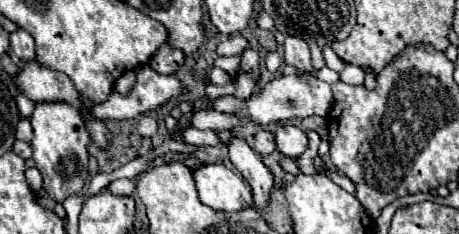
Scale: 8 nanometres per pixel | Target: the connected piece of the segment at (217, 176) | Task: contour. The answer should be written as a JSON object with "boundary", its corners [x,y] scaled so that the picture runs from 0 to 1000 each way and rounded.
{"boundary":[[[444,697],[418,731],[431,842],[475,902],[527,902],[549,885],[540,782],[488,697]]]}

